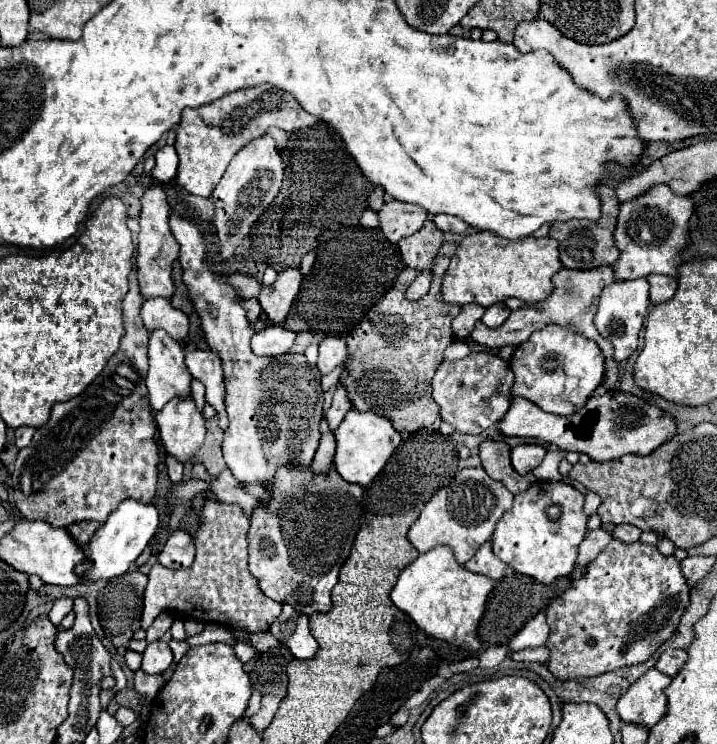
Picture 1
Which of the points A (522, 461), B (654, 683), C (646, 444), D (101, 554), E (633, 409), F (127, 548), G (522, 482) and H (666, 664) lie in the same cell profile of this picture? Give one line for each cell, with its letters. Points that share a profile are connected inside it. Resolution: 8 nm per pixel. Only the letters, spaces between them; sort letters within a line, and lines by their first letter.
A
B
C E
D F
G
H

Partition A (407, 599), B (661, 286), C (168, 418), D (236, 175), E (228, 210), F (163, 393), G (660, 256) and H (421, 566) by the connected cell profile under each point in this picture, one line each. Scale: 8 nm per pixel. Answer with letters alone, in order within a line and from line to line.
A H
B
C
D E
F
G

